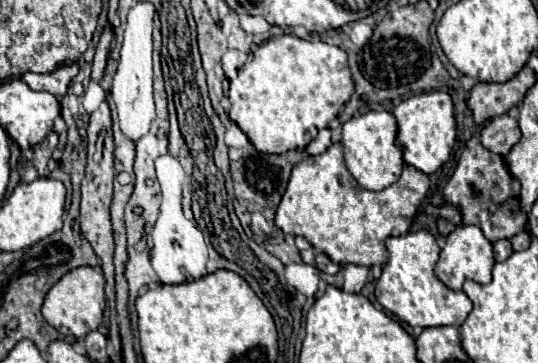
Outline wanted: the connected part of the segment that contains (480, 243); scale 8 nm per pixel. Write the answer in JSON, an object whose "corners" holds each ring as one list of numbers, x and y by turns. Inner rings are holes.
{"corners":[[457,226,445,240,445,246,443,246,441,256,437,260,437,266,435,266,435,274,447,288,459,292,465,280,489,284,493,264,495,264,493,248,491,248,491,242,483,236,481,228,477,228,477,226]]}

